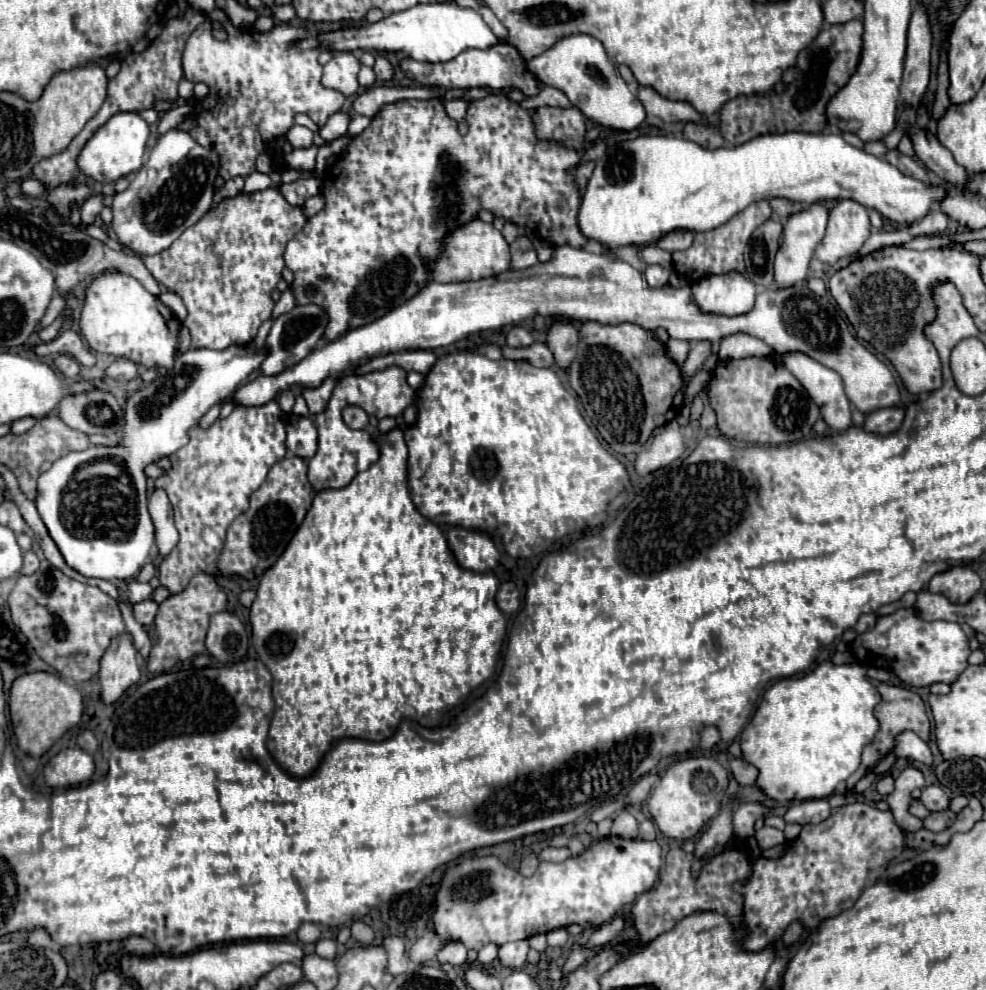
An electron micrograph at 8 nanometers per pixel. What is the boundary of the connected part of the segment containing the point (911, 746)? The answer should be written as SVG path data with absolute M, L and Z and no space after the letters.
M913 731L907 733L907 757L915 759L915 761L921 761L925 765L933 765L933 753L931 753L931 749Z

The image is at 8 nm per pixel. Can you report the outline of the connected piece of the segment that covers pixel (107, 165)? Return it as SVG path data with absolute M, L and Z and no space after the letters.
M119 113L113 115L95 135L85 143L83 151L77 155L77 165L81 173L99 181L99 183L115 183L119 177L135 173L143 167L145 151L149 141L149 125L137 113Z

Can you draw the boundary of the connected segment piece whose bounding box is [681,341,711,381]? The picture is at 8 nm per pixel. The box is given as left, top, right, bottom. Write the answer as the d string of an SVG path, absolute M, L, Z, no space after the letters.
M697 341L697 343L691 347L685 363L681 365L681 373L683 373L683 377L685 377L687 381L693 379L693 375L695 375L695 373L699 371L699 367L705 363L707 355L711 355L711 343L709 343L709 341Z

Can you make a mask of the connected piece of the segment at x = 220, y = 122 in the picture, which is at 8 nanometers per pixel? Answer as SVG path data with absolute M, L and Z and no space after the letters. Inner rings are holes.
M215 9L207 15L205 23L201 23L189 37L183 51L183 69L187 79L203 81L209 87L209 95L195 105L197 125L189 131L191 137L207 149L213 149L219 155L219 175L227 181L233 177L247 177L255 171L257 157L265 151L267 143L279 135L285 135L295 125L295 115L309 115L319 127L325 125L331 113L337 113L345 97L329 87L323 87L321 75L323 67L317 61L321 51L321 41L317 35L309 33L305 27L293 25L275 25L267 33L259 33L255 29L237 29L229 23L221 9ZM213 23L221 23L227 31L227 39L219 41L213 37Z

